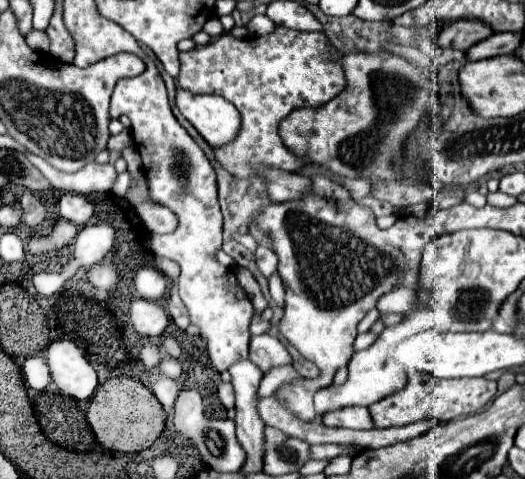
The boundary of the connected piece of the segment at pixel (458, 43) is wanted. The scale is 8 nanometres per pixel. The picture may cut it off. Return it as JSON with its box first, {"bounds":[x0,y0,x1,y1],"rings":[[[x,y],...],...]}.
{"bounds":[438,19,492,49],"rings":[[[460,19],[460,21],[454,21],[446,27],[442,27],[440,35],[438,35],[438,45],[440,47],[450,47],[450,49],[468,49],[470,45],[486,39],[488,35],[492,35],[490,27],[482,25],[480,21],[466,21],[466,19]]]}

